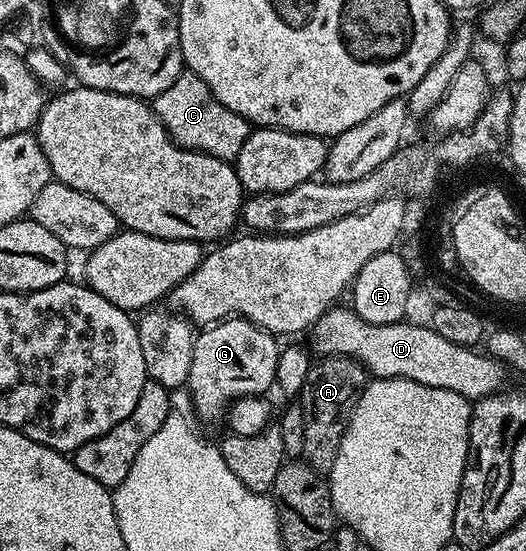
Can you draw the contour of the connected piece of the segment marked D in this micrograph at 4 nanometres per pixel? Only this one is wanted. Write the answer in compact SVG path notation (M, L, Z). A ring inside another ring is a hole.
M332 306L310 329L309 348L316 357L347 356L362 364L372 377L381 380L402 378L441 390L453 390L453 394L461 394L468 402L496 395L504 387L503 379L509 375L508 369L490 354L475 352L479 350L474 347L457 346L457 342L441 338L432 328L406 322L370 324L360 318L354 308L339 307Z

